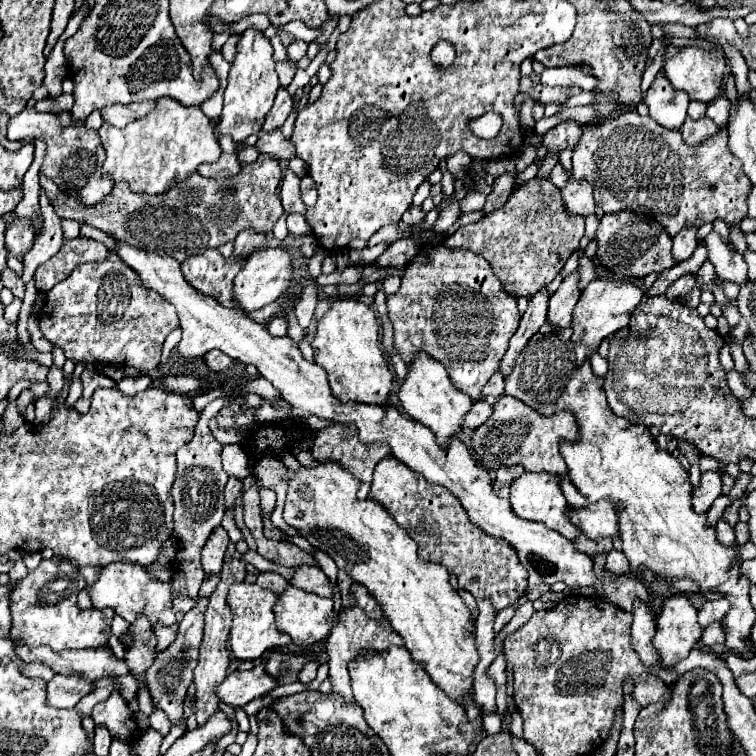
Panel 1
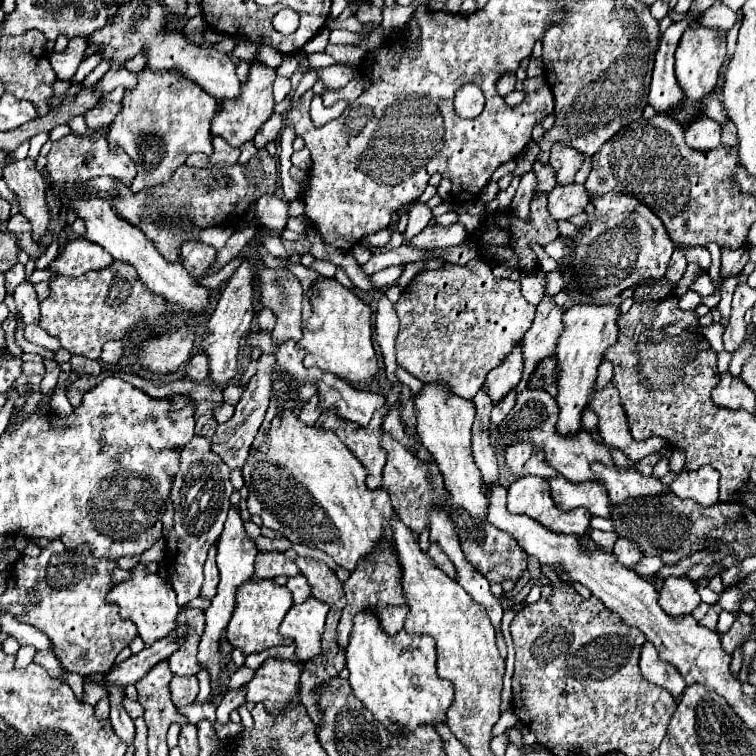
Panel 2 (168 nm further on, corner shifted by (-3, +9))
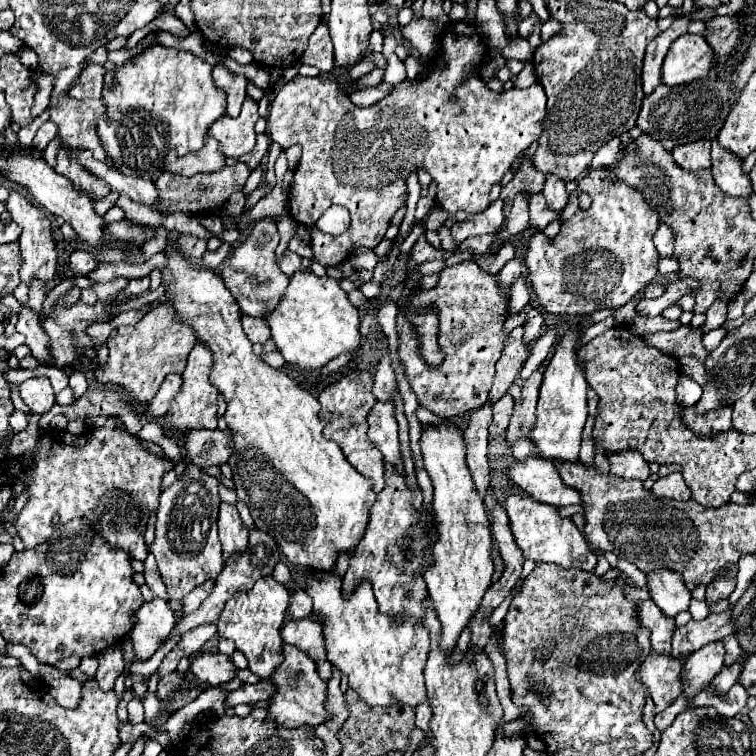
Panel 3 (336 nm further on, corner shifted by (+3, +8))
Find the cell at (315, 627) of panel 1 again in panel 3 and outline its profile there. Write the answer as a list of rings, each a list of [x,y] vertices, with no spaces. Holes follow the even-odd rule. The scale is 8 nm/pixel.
[[[313,616],[301,618],[301,620],[291,620],[285,622],[281,628],[281,638],[285,644],[297,646],[299,650],[303,650],[315,664],[317,664],[317,672],[323,680],[329,680],[331,676],[331,664],[327,660],[327,652],[325,652],[325,636],[323,636],[323,628],[319,624],[319,620],[315,620]]]

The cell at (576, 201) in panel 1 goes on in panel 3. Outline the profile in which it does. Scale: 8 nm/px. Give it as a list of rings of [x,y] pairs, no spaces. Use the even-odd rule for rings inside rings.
[[[541,192],[531,194],[531,198],[529,198],[529,210],[531,210],[529,224],[535,226],[535,228],[539,228],[539,230],[543,230],[549,222],[561,218],[561,212],[557,212],[557,210],[553,210],[553,208],[547,206],[547,202],[545,202],[545,198],[543,198]]]

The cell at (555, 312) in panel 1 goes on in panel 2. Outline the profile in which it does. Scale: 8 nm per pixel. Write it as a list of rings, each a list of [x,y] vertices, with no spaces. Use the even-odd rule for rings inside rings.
[[[543,297],[537,305],[533,327],[527,331],[521,343],[523,353],[523,381],[531,377],[533,369],[555,351],[559,333],[563,331],[563,309],[553,303],[551,297]]]

